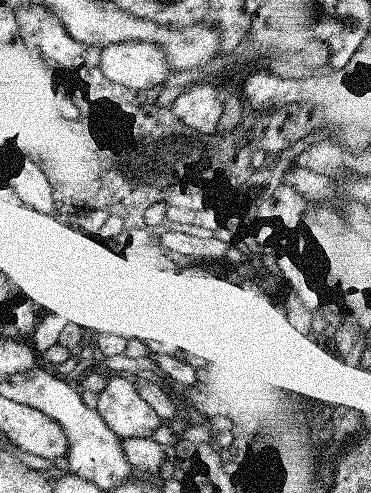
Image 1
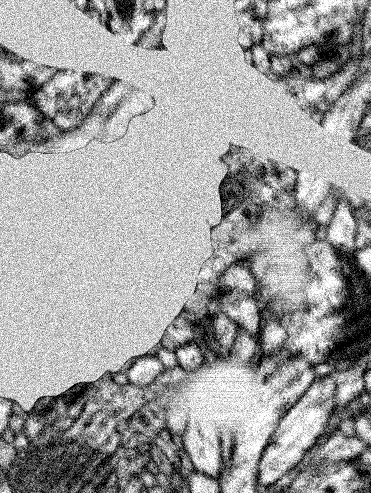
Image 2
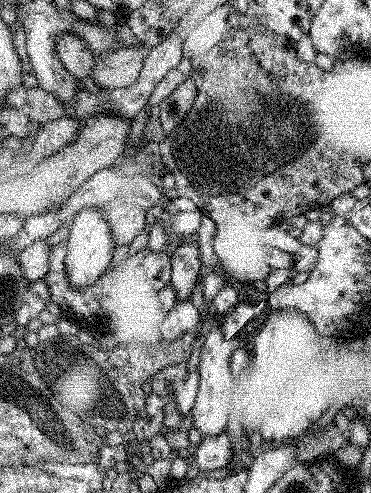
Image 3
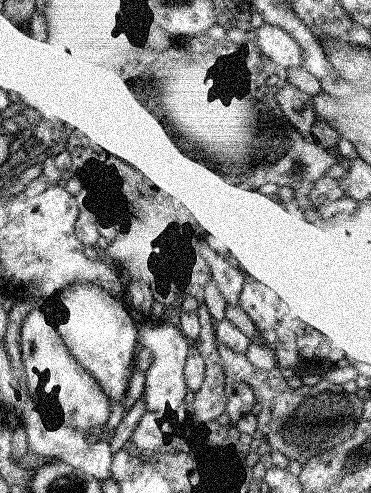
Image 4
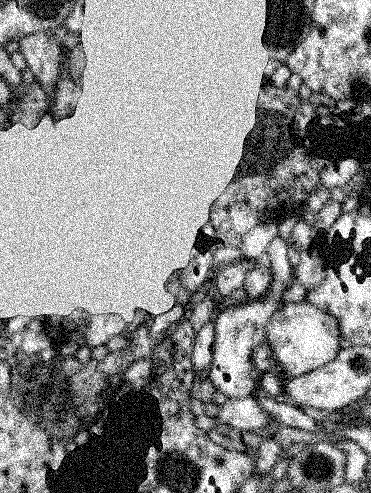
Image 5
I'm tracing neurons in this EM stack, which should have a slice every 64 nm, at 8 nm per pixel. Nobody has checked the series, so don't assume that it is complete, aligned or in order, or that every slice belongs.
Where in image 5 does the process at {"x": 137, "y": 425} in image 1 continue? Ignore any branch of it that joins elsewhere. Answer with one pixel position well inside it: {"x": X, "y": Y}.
{"x": 238, "y": 330}

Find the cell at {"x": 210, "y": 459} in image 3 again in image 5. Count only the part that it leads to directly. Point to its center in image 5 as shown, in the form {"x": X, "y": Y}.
{"x": 244, "y": 414}

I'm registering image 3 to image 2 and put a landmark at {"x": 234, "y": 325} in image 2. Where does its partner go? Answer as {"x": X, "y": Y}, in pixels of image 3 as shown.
{"x": 266, "y": 268}

